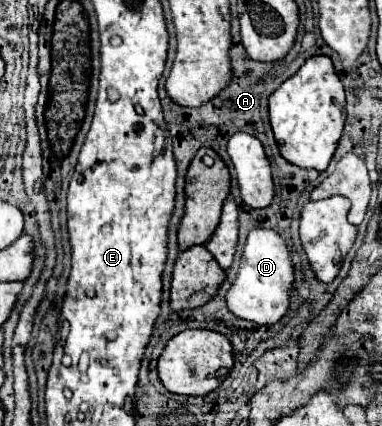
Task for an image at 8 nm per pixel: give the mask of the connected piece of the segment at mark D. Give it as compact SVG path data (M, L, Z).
M254 228L248 234L242 260L244 262L238 270L236 282L226 294L230 312L258 326L272 326L280 322L290 308L290 292L294 284L294 264L292 264L292 256L286 242L274 230Z

